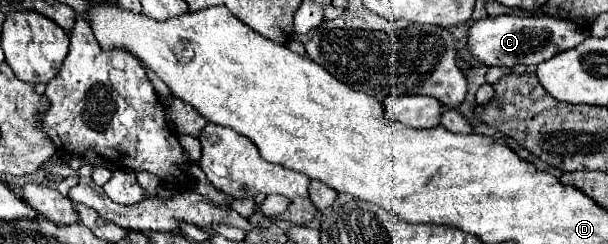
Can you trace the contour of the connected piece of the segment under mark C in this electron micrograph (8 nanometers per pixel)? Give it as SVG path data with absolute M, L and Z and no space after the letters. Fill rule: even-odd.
M496 16L478 20L468 34L468 46L476 60L486 66L516 66L516 64L540 64L562 50L570 50L584 42L588 28L574 24L572 20L560 18L518 18L518 16Z

